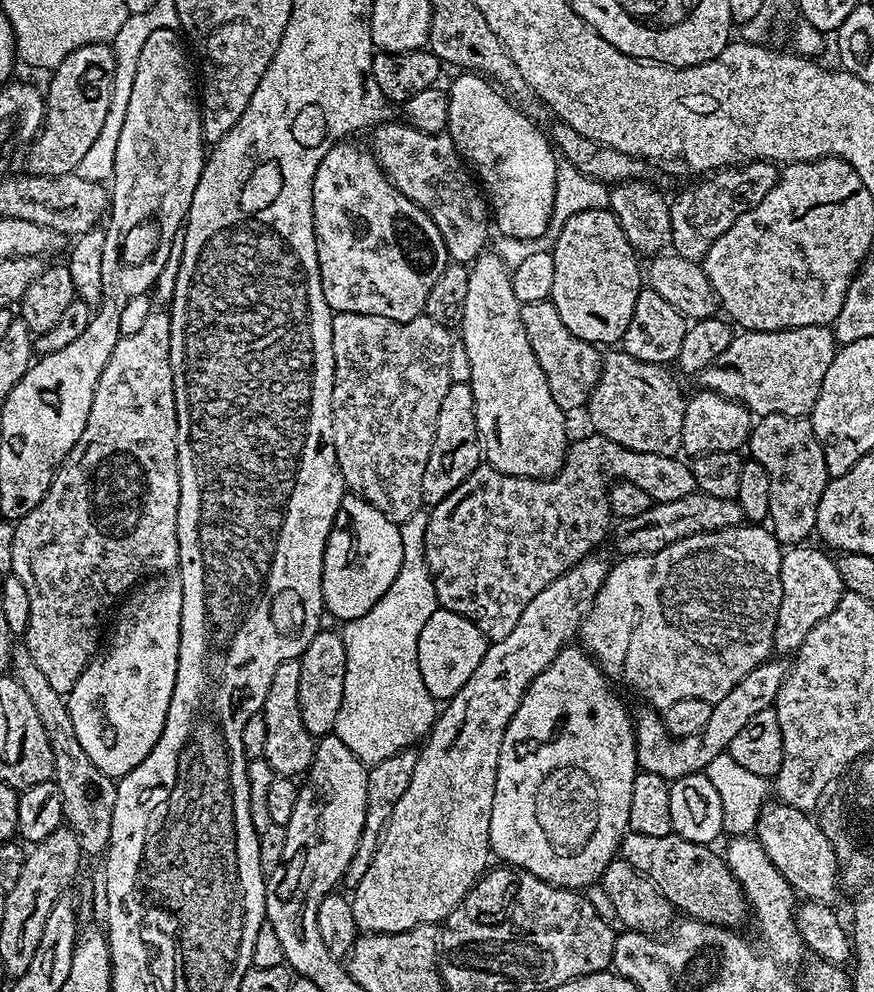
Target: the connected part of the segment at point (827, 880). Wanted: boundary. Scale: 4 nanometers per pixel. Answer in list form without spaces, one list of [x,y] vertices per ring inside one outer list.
[[[776,800],[769,801],[760,811],[754,835],[766,850],[770,862],[778,866],[782,878],[790,882],[793,892],[808,902],[835,905],[836,884],[838,888],[838,848],[837,845],[831,844],[831,837],[821,830],[819,823],[809,813],[791,807],[789,804],[781,804]]]

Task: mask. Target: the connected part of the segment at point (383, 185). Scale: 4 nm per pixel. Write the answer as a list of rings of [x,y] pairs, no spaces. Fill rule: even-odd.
[[[352,142],[335,144],[326,154],[326,158],[322,158],[322,162],[314,174],[312,221],[314,222],[314,230],[316,231],[316,249],[318,250],[322,294],[333,313],[357,312],[358,314],[370,314],[371,316],[390,318],[398,322],[412,320],[415,316],[423,313],[430,289],[434,287],[434,282],[438,282],[438,277],[442,275],[442,270],[446,270],[446,266],[450,263],[450,257],[446,250],[446,242],[442,238],[438,226],[430,218],[430,214],[426,214],[426,210],[422,210],[422,206],[410,202],[410,198],[406,198],[406,194],[402,194],[393,186],[391,180],[388,179],[388,176],[385,174],[383,168],[380,167],[380,163],[376,161],[371,151],[365,145],[363,148],[360,144],[348,143]]]

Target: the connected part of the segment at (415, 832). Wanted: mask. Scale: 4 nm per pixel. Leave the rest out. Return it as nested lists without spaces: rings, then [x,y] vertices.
[[[589,554],[585,556],[569,572],[564,572],[557,580],[550,582],[550,586],[546,586],[546,590],[542,590],[542,594],[536,595],[531,600],[530,606],[526,606],[526,610],[522,610],[522,618],[518,618],[518,623],[514,625],[514,630],[510,630],[510,634],[506,634],[506,638],[494,640],[489,643],[482,662],[478,662],[478,670],[474,670],[474,674],[470,674],[466,686],[462,686],[462,690],[458,690],[458,694],[454,694],[452,699],[447,701],[439,709],[436,723],[433,724],[432,731],[428,733],[426,739],[423,741],[422,747],[424,749],[419,749],[416,765],[414,766],[414,774],[410,777],[410,786],[406,786],[406,794],[402,794],[402,798],[398,798],[398,806],[394,806],[388,823],[384,826],[380,843],[376,845],[374,862],[370,862],[370,870],[366,870],[366,875],[362,878],[362,882],[358,882],[358,886],[351,893],[350,899],[352,901],[352,909],[354,910],[354,922],[361,933],[405,932],[411,928],[418,927],[420,924],[439,925],[448,919],[449,914],[459,906],[462,898],[466,898],[466,894],[475,886],[476,881],[484,875],[486,869],[489,867],[490,814],[494,806],[496,771],[498,770],[498,758],[502,750],[502,738],[506,734],[506,726],[510,726],[510,718],[514,718],[514,714],[518,710],[518,706],[522,702],[526,690],[534,682],[534,678],[538,678],[538,674],[542,674],[542,670],[546,670],[546,666],[550,666],[550,662],[554,662],[556,655],[571,641],[568,639],[571,636],[573,639],[579,633],[580,623],[584,621],[584,615],[592,608],[594,598],[604,584],[610,567],[609,561],[606,562],[602,557],[596,555],[600,554]]]

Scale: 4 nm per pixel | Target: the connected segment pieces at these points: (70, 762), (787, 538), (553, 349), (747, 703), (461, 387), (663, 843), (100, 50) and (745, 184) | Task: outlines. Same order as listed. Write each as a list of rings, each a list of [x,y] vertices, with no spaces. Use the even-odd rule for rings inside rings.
[[[23,644],[15,645],[10,653],[10,672],[29,695],[42,721],[42,728],[46,730],[46,738],[54,754],[53,781],[62,794],[65,823],[78,834],[80,848],[85,855],[103,855],[110,844],[110,830],[113,826],[114,801],[117,797],[115,779],[90,762],[89,755],[75,733],[65,697],[54,690],[42,670],[33,665],[30,652]]]
[[[770,414],[759,417],[755,421],[752,435],[748,437],[746,445],[751,459],[762,465],[766,474],[770,474],[770,510],[768,520],[770,531],[781,546],[800,546],[805,543],[808,535],[816,532],[816,519],[818,518],[818,502],[822,498],[824,488],[830,479],[826,470],[826,458],[822,454],[822,446],[812,429],[811,419],[802,416],[783,416]]]
[[[551,299],[522,304],[520,317],[522,326],[526,326],[526,338],[530,338],[530,346],[538,358],[538,366],[542,366],[546,382],[550,382],[550,394],[554,394],[554,402],[558,402],[566,414],[572,414],[575,408],[583,409],[596,389],[596,383],[600,381],[601,349],[570,334]]]
[[[769,658],[760,664],[726,698],[722,698],[718,703],[712,705],[710,722],[698,734],[681,736],[679,738],[672,736],[664,725],[661,713],[656,710],[647,710],[634,720],[636,730],[636,762],[643,771],[650,774],[658,774],[666,781],[677,780],[686,774],[702,772],[704,767],[714,758],[727,753],[730,742],[734,742],[734,737],[738,735],[738,730],[754,718],[754,714],[762,714],[762,710],[773,707],[778,698],[778,690],[782,682],[788,676],[789,665],[783,664],[780,658]]]
[[[471,383],[452,384],[442,398],[442,410],[438,410],[438,422],[434,434],[434,446],[430,450],[430,462],[426,462],[426,474],[422,474],[422,498],[431,506],[442,502],[473,472],[482,460],[480,432],[476,428],[476,411]]]
[[[631,831],[621,839],[618,849],[623,860],[630,862],[630,866],[634,866],[634,870],[638,870],[650,882],[654,882],[656,889],[672,903],[673,909],[677,913],[684,912],[680,914],[694,920],[701,920],[704,924],[717,924],[723,928],[736,930],[741,927],[739,924],[744,919],[749,919],[750,905],[748,898],[744,895],[738,878],[734,878],[734,874],[729,870],[728,861],[719,851],[712,851],[716,850],[713,850],[707,844],[686,842],[686,838],[675,834],[651,837]]]
[[[111,43],[79,46],[66,55],[65,60],[50,72],[52,81],[46,88],[46,107],[44,122],[39,132],[27,145],[28,168],[33,176],[67,176],[75,173],[78,162],[85,157],[90,146],[97,141],[102,126],[105,125],[106,114],[109,113],[110,98],[114,92],[115,56]]]
[[[754,160],[739,166],[721,168],[705,175],[693,188],[680,192],[671,201],[670,230],[672,231],[671,251],[677,256],[703,261],[704,255],[734,226],[734,222],[746,210],[758,206],[766,194],[776,185],[778,168],[775,163],[766,160]]]

